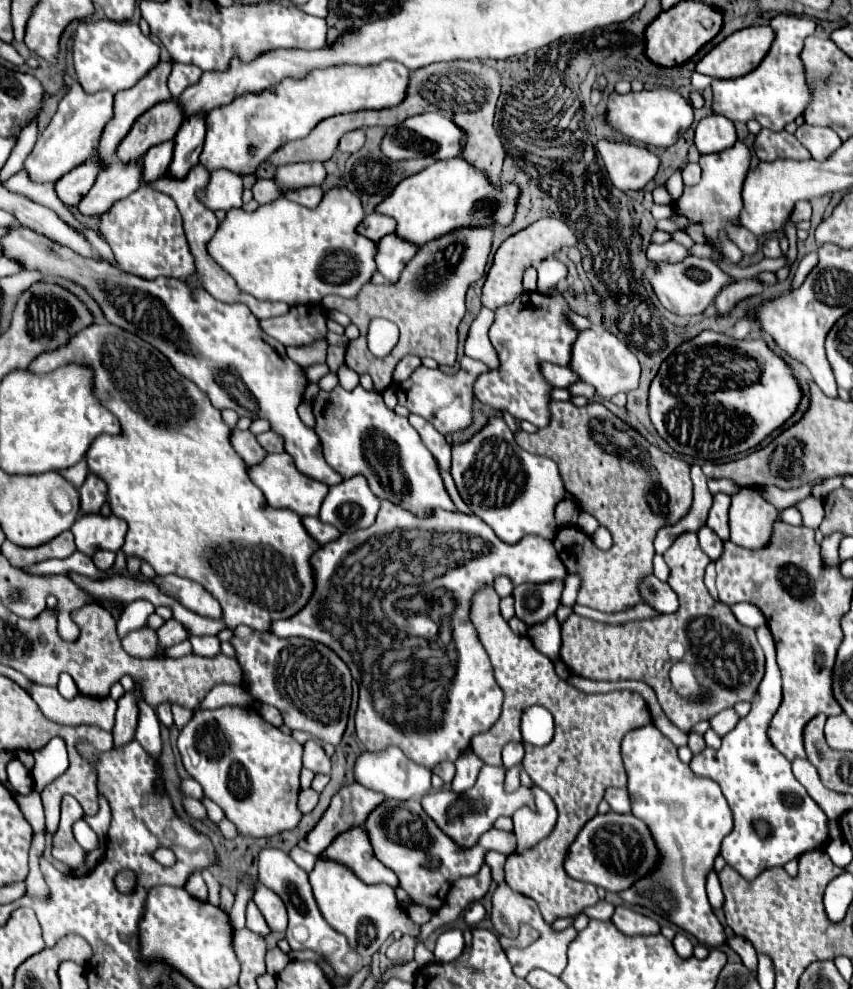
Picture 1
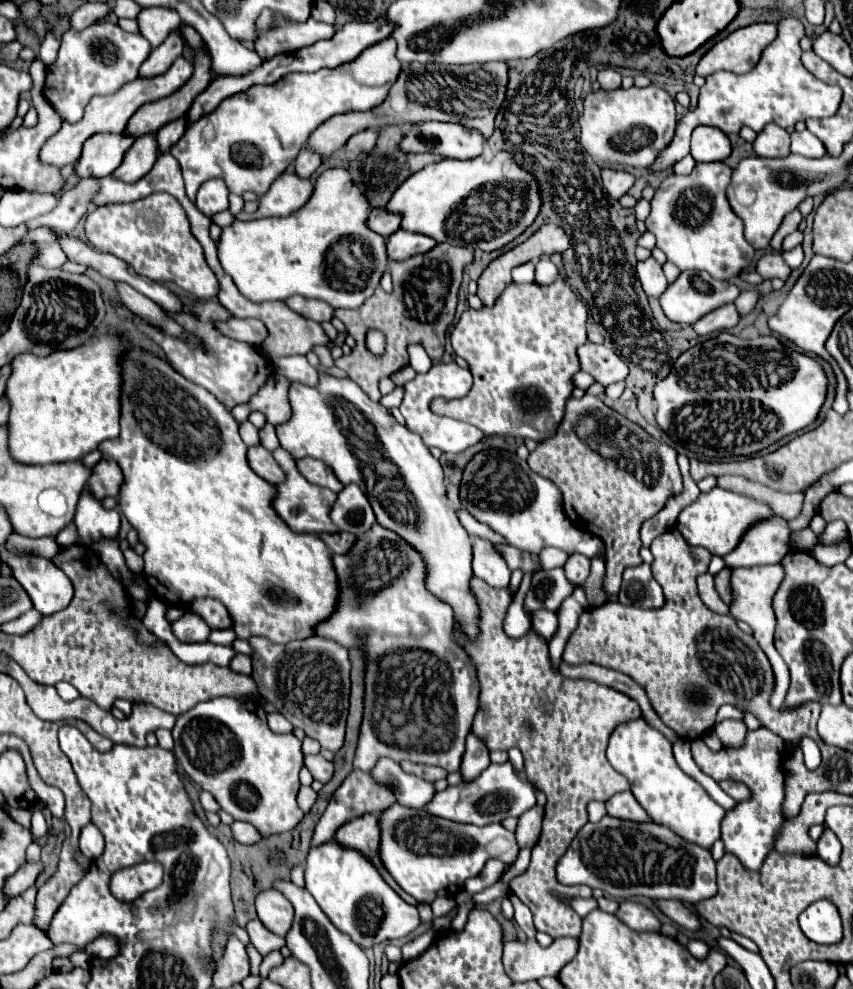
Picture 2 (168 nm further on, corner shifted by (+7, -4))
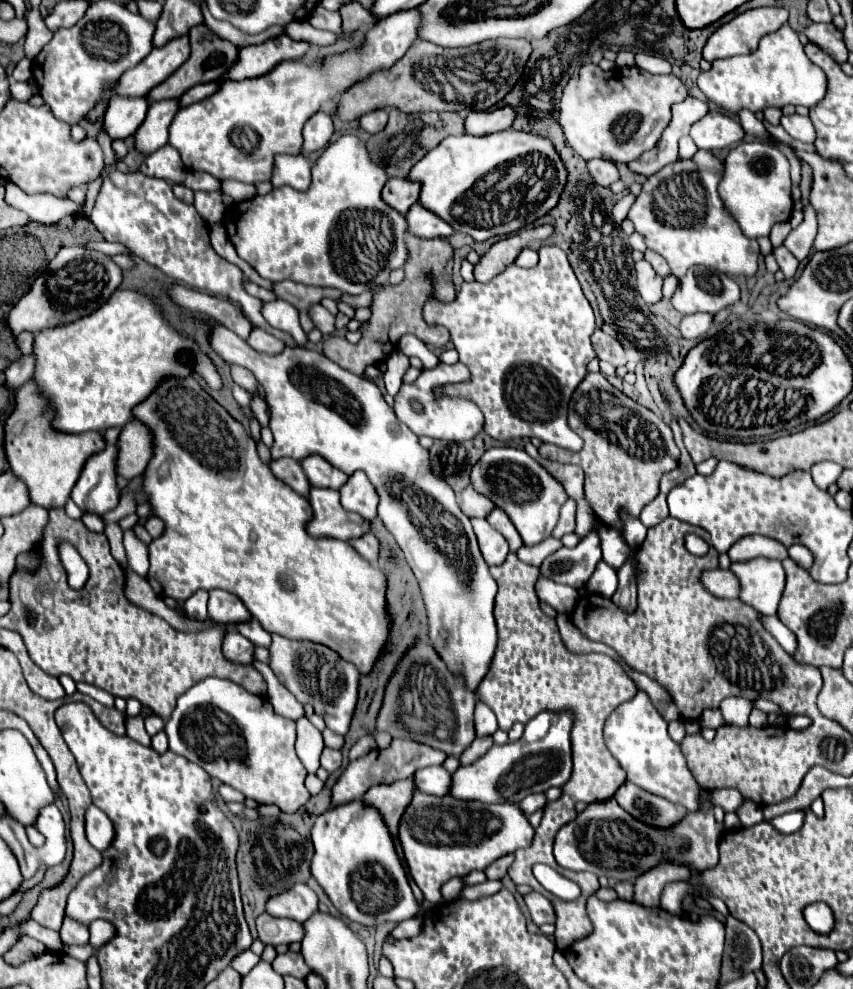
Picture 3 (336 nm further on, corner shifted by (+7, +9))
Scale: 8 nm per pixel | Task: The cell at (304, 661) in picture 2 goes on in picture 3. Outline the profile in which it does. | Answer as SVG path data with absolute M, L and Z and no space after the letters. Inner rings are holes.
M272 634L268 666L278 680L292 692L300 704L312 704L314 712L324 718L326 726L336 734L346 734L358 696L358 670L352 662L344 660L338 652L324 644L308 640L288 640Z

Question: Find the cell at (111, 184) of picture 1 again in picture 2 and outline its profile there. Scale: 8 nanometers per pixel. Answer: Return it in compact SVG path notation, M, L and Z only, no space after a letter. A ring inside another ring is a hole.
M156 133L138 137L134 141L134 145L126 151L120 167L114 171L114 177L122 179L126 183L136 183L154 167L156 159L158 159Z

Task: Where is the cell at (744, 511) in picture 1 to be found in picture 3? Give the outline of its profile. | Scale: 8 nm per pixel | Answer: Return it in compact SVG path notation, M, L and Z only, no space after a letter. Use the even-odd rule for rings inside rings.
M752 534L752 536L744 536L736 544L732 544L732 548L728 550L728 556L732 562L752 560L756 556L768 556L768 558L784 560L788 556L788 548L774 538Z

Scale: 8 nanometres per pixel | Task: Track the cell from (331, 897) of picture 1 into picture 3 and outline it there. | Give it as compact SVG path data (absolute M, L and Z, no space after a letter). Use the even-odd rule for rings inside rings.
M362 800L348 802L344 806L324 812L312 828L314 858L310 874L322 886L330 902L342 916L362 926L378 926L384 922L402 922L414 916L422 916L430 910L428 902L418 902L410 890L406 872L396 856L394 842L388 838L388 828L380 820L374 808L368 808ZM360 870L360 904L354 898L354 876Z

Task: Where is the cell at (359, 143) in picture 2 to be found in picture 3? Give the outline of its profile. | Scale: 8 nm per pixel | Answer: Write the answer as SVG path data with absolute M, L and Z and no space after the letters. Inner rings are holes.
M376 110L376 112L368 112L360 118L360 128L368 134L378 134L388 122L388 114L384 110Z

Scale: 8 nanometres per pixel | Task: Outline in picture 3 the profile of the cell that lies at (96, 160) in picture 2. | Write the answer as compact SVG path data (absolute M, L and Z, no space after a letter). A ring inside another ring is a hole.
M120 96L120 98L112 100L112 104L108 106L102 128L112 140L126 140L144 122L146 110L148 110L146 98L128 100L128 98Z

